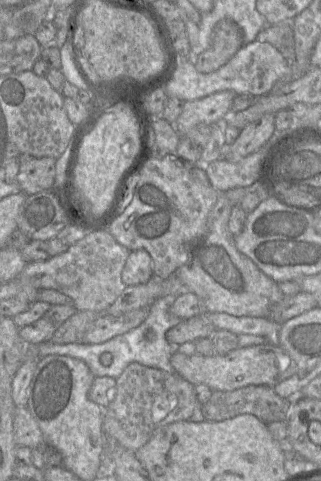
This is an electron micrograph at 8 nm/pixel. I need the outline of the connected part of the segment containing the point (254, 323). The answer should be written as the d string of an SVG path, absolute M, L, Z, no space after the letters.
M205 312L205 317L214 325L216 330L230 331L237 336L241 334L258 335L267 339L272 345L279 345L280 323L268 317L237 317L227 313Z

